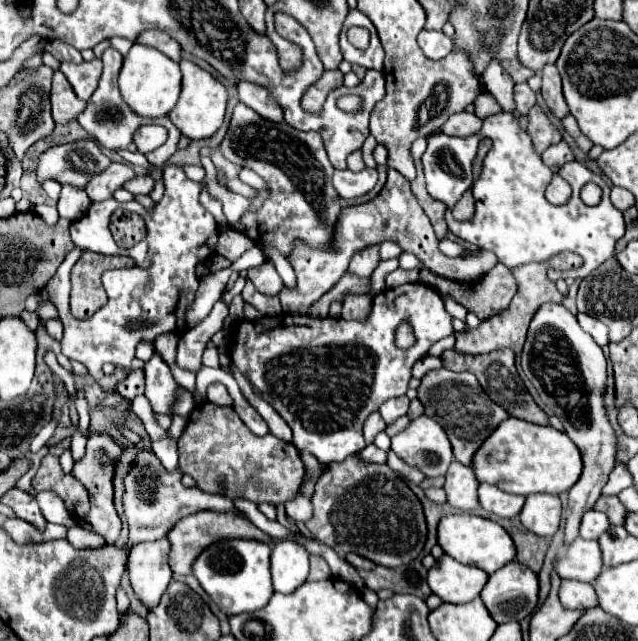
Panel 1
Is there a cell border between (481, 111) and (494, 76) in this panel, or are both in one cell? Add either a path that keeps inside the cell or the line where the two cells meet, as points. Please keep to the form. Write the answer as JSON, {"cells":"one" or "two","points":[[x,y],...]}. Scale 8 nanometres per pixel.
{"cells":"two","points":[[485,91],[488,91],[490,94],[492,94],[492,96],[496,99],[496,102],[498,102],[498,104],[500,105],[501,111]]}

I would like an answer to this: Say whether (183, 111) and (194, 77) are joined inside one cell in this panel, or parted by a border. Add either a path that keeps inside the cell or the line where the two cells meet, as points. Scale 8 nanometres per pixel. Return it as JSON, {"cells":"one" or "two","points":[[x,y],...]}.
{"cells":"one","points":[[188,94]]}

